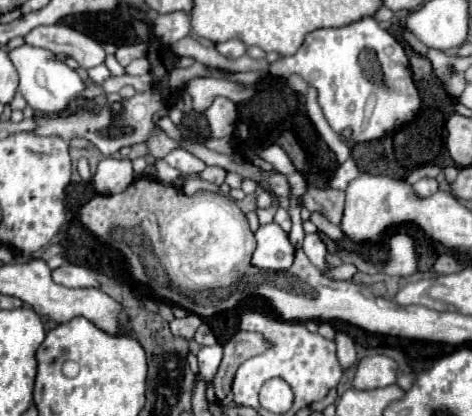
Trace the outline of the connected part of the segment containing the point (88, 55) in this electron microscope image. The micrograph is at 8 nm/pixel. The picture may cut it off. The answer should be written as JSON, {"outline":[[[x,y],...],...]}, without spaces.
{"outline":[[[63,24],[37,26],[25,36],[25,42],[29,46],[47,48],[55,54],[69,54],[79,62],[79,66],[83,66],[83,70],[105,64],[105,50],[101,44]]]}

